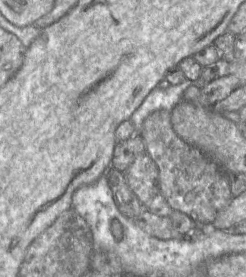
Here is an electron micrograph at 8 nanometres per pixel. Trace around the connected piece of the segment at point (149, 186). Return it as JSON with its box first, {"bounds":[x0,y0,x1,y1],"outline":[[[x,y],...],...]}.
{"bounds":[124,152,160,206],"outline":[[[146,152],[136,157],[124,174],[128,186],[143,206],[160,193],[157,165]]]}

